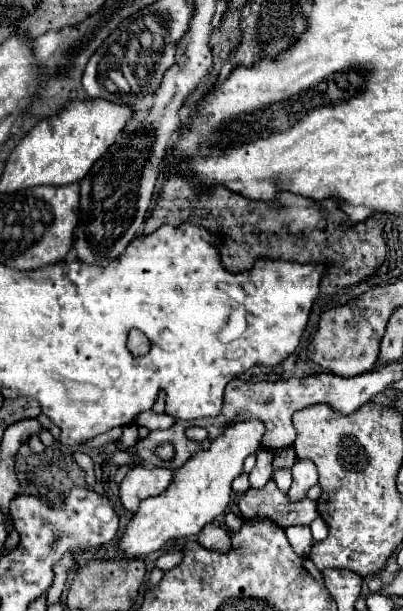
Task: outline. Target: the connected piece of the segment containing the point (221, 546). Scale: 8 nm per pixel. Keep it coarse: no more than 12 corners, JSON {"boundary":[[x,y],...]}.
{"boundary":[[206,524],[198,542],[216,552],[232,548],[228,530]]}

